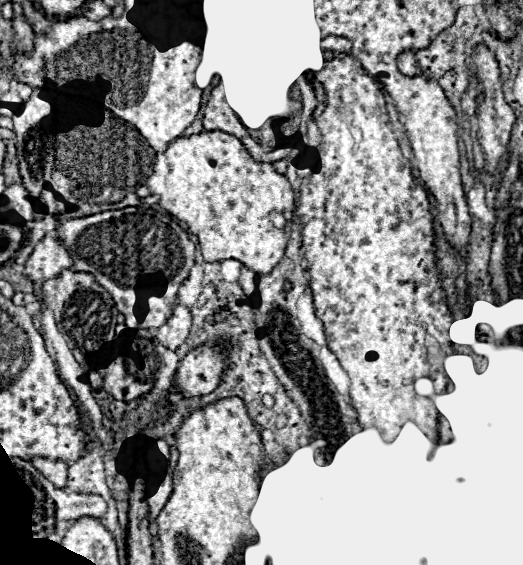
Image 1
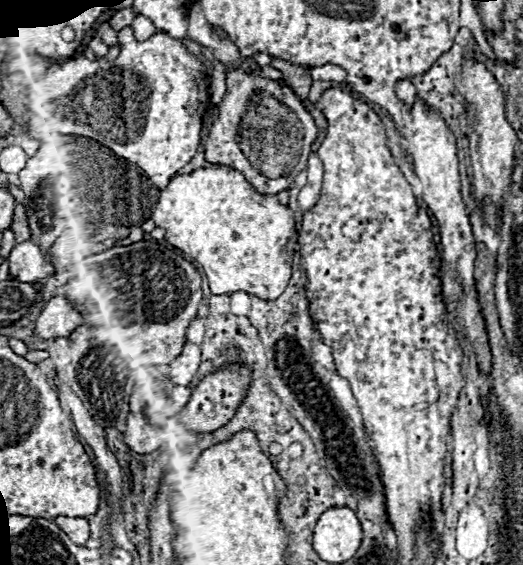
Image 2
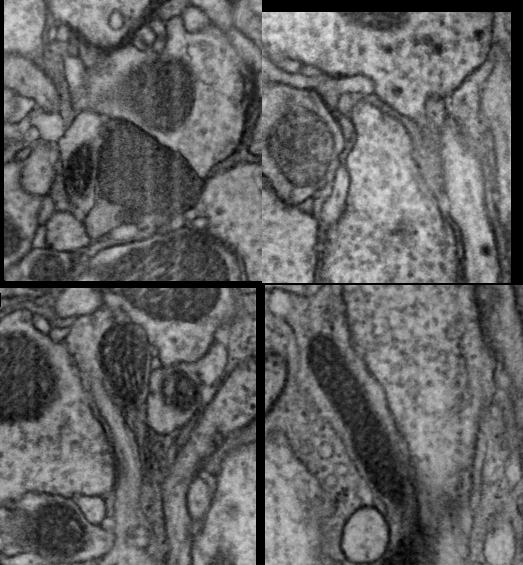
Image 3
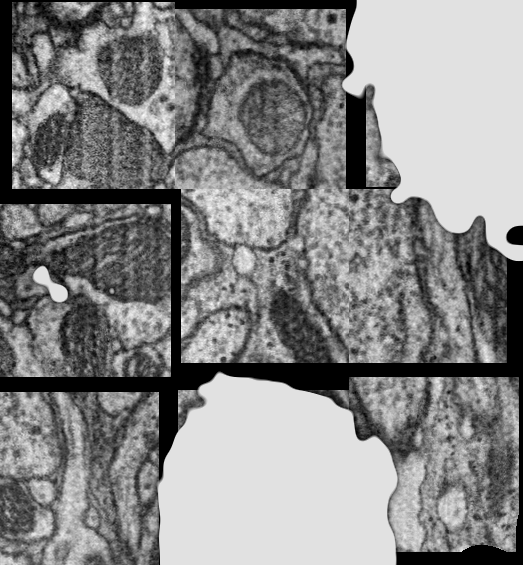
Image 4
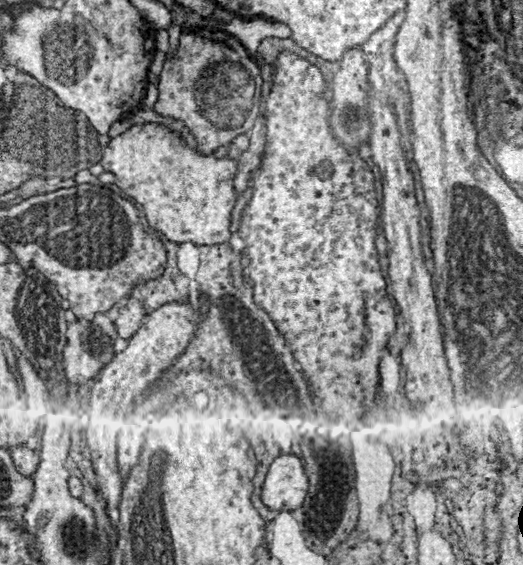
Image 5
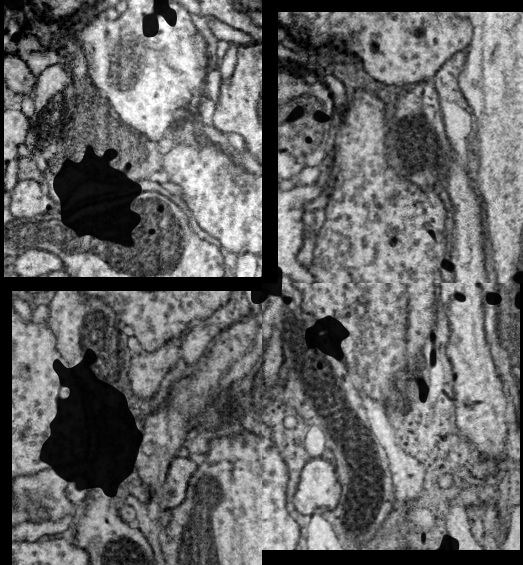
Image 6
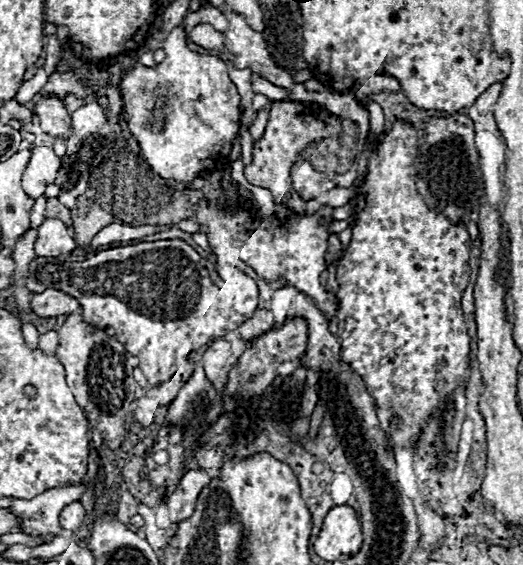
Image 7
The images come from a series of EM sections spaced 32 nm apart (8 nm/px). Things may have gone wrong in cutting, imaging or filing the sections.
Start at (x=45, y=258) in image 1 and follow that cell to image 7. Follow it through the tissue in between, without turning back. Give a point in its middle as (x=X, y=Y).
(x=53, y=303)

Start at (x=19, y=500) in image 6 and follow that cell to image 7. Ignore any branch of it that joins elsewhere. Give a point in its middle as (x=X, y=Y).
(x=39, y=517)

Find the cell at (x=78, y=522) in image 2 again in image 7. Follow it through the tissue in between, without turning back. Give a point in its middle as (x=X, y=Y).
(x=72, y=517)

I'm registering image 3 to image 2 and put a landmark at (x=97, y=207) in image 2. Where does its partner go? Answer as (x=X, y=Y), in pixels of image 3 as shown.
(x=139, y=195)

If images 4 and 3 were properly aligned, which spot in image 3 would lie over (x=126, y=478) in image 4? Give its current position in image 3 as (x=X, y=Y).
(x=177, y=496)

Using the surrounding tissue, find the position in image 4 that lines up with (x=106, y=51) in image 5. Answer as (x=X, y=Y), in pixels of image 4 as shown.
(x=172, y=68)

